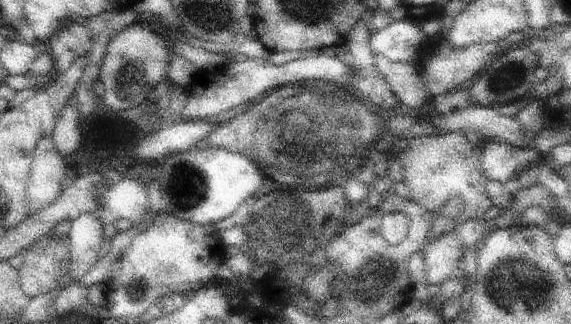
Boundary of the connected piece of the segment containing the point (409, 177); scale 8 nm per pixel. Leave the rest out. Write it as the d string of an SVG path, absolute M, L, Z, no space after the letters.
M440 132L438 136L416 136L406 140L406 148L398 154L404 172L404 184L410 188L408 200L426 208L428 212L440 210L448 198L460 194L464 198L464 212L456 218L458 222L480 220L482 214L492 206L486 194L486 174L482 170L482 148L472 146L464 132Z

